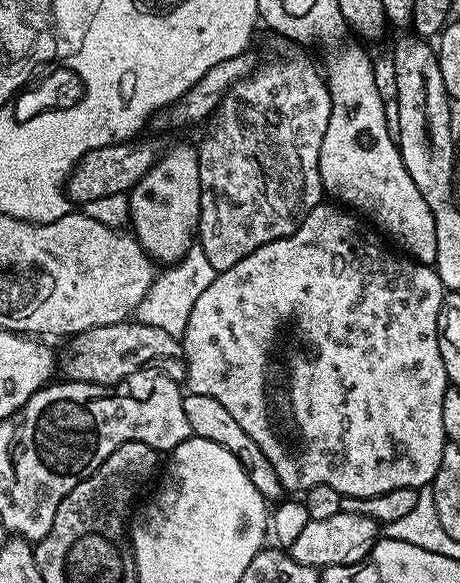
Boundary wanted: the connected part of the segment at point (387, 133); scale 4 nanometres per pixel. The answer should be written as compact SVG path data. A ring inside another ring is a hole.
M356 46L338 47L328 58L326 81L332 97L332 111L330 124L326 124L326 136L322 136L322 152L318 160L323 193L333 194L337 203L359 212L365 219L373 218L405 255L424 266L432 266L438 256L434 212L430 212L430 204L422 200L422 192L418 192L414 180L410 180L410 172L406 172L406 164L402 164L400 148L390 125L390 114L384 111L384 98L376 87L376 70L367 52Z

